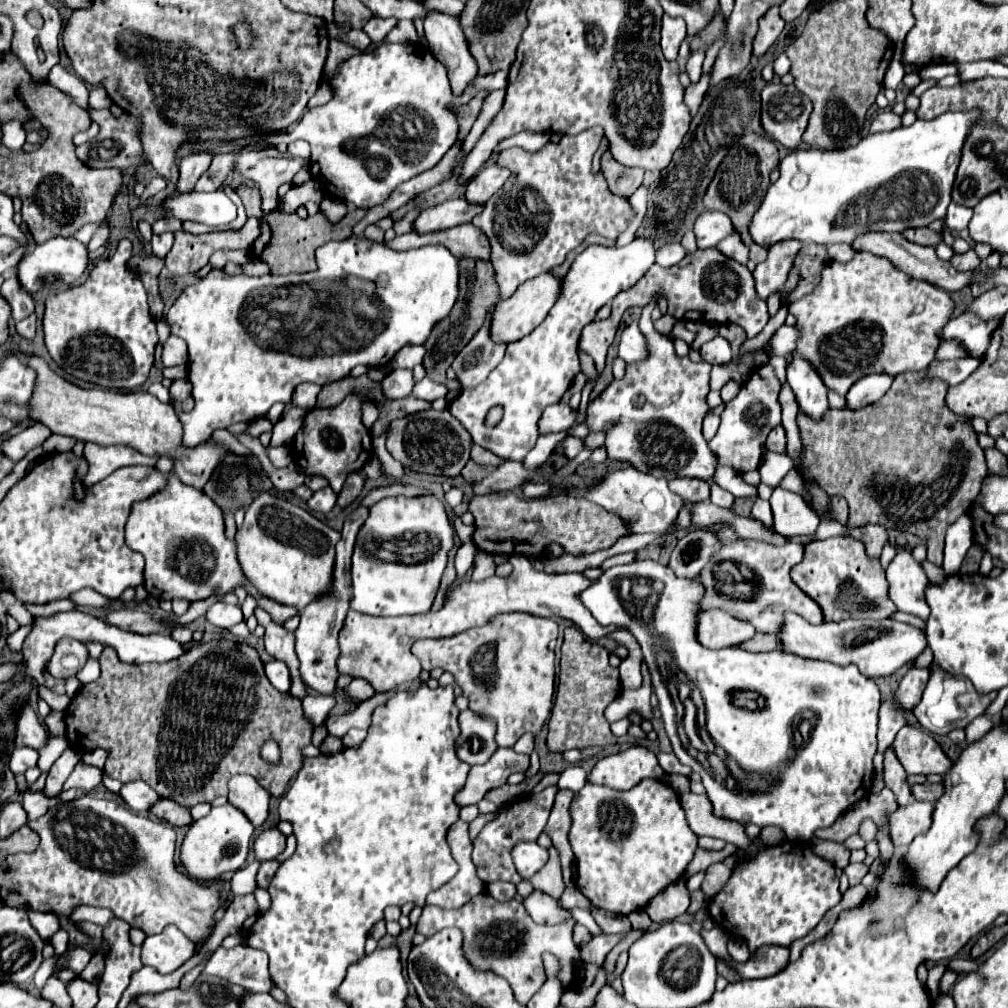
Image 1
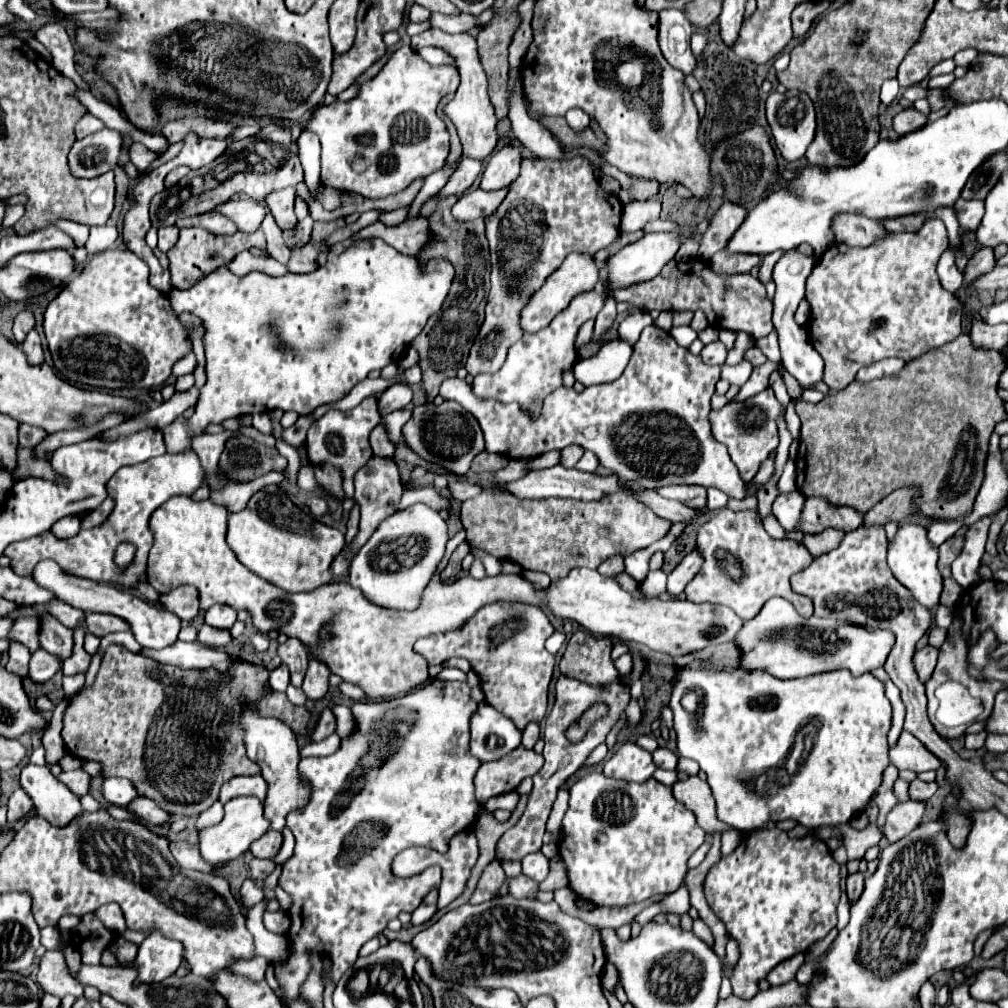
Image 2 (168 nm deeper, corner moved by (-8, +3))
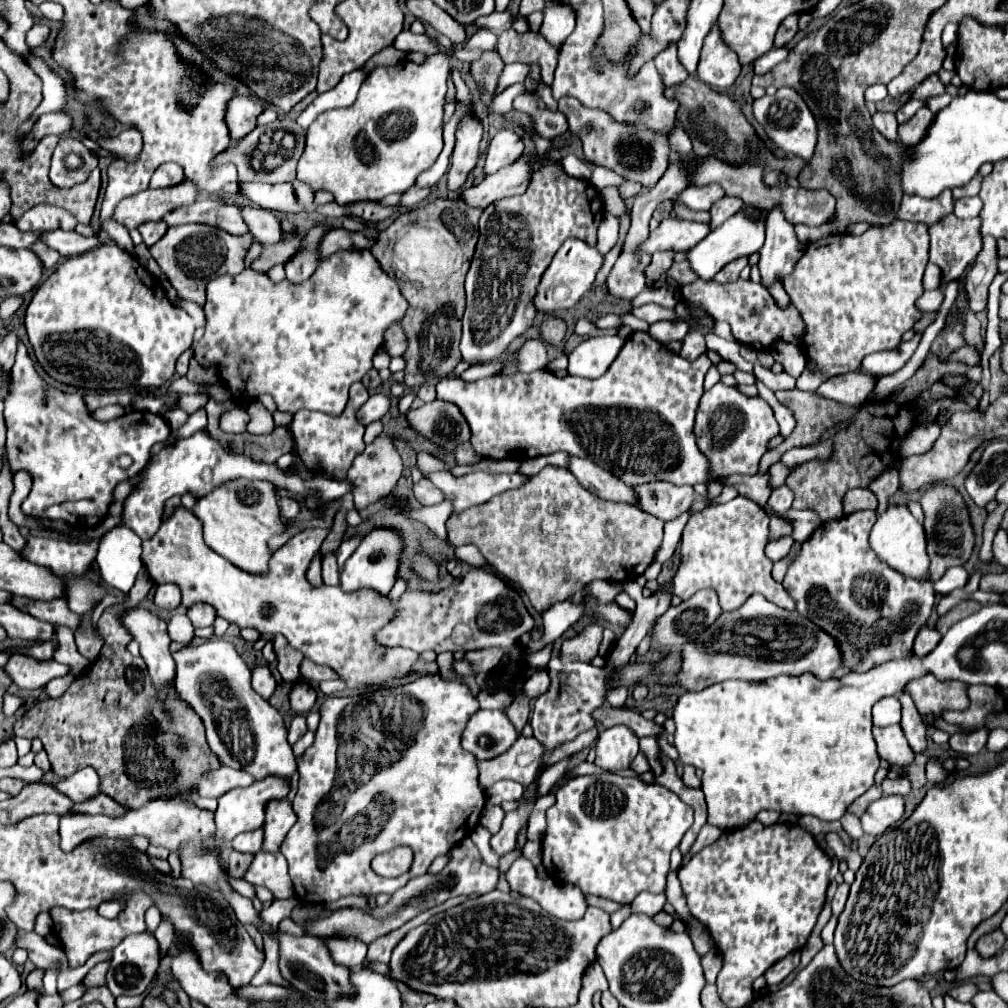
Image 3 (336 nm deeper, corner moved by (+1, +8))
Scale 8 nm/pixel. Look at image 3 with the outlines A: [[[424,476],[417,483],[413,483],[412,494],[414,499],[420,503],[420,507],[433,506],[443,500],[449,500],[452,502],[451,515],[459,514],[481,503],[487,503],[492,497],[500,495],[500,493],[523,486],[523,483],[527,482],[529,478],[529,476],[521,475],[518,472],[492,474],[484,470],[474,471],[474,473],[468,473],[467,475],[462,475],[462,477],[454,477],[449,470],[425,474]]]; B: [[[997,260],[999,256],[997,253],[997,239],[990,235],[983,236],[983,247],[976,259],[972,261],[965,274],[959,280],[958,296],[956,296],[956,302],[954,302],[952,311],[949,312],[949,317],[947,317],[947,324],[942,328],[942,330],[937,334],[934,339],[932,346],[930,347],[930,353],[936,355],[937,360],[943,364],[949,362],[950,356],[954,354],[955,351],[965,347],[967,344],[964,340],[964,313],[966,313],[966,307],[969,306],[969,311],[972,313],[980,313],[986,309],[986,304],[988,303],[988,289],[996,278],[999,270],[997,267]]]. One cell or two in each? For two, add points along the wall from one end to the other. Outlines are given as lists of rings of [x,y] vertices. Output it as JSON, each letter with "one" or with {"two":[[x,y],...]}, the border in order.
{"A":{"two":[[424,477],[442,494],[443,499]]},"B":{"two":[[964,275],[964,289],[969,303]]}}

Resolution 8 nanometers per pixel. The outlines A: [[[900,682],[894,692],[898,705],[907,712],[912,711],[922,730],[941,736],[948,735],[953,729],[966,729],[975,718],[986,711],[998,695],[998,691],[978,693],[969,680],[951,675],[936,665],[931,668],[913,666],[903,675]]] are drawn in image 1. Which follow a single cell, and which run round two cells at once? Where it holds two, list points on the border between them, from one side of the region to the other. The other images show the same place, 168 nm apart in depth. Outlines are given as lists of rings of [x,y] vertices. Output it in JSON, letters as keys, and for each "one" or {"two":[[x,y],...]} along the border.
{"A":{"two":[[931,668],[920,698],[911,710]]}}

